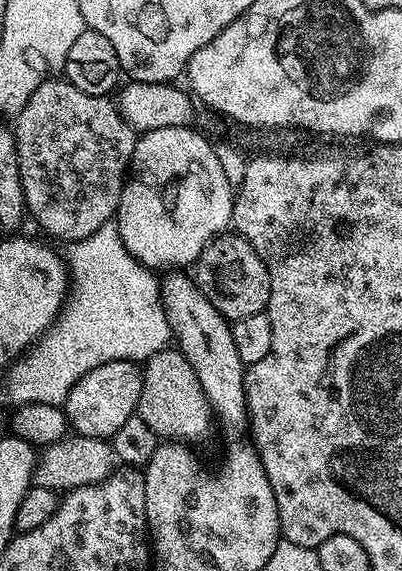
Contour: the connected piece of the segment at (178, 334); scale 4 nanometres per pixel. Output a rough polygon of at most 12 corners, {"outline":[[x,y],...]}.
{"outline":[[189,274],[160,286],[173,342],[217,426],[247,438],[232,323]]}

